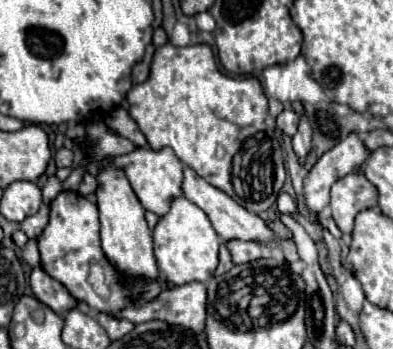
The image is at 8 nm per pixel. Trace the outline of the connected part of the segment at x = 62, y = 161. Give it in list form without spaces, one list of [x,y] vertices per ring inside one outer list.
[[[67,148],[57,150],[57,154],[55,154],[55,164],[57,164],[57,168],[69,168],[69,166],[73,164],[73,152],[67,150]]]

